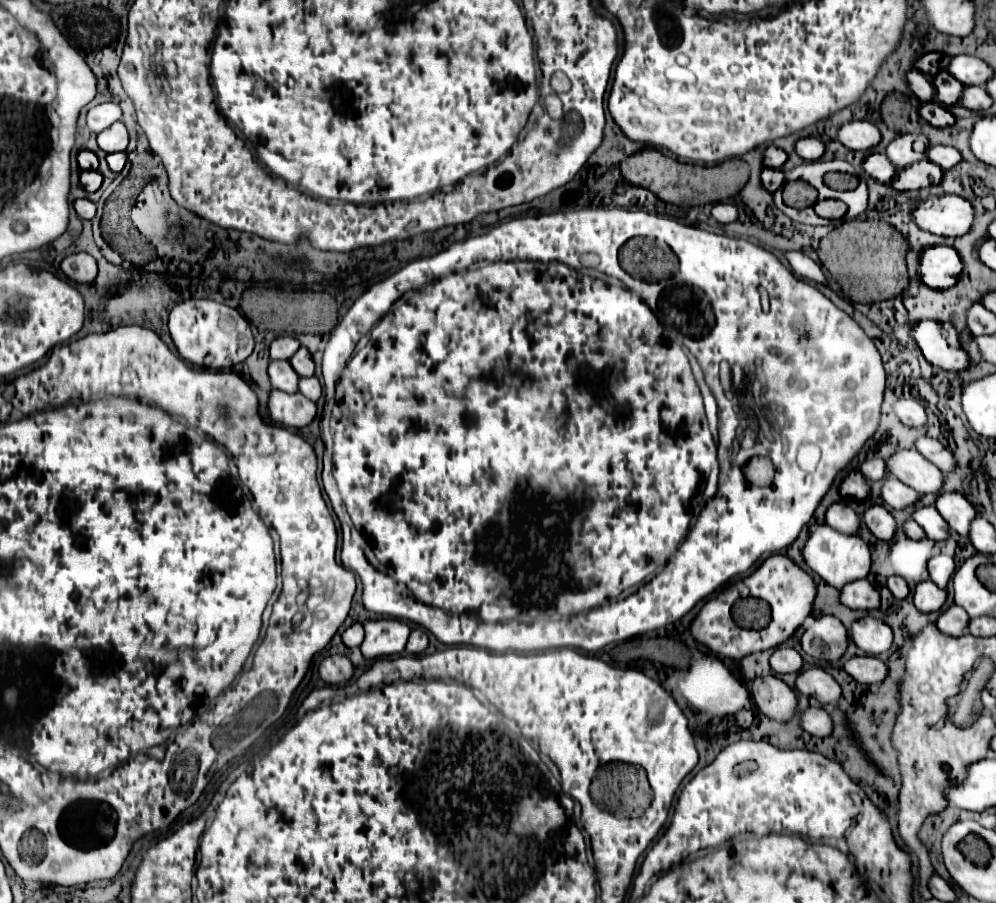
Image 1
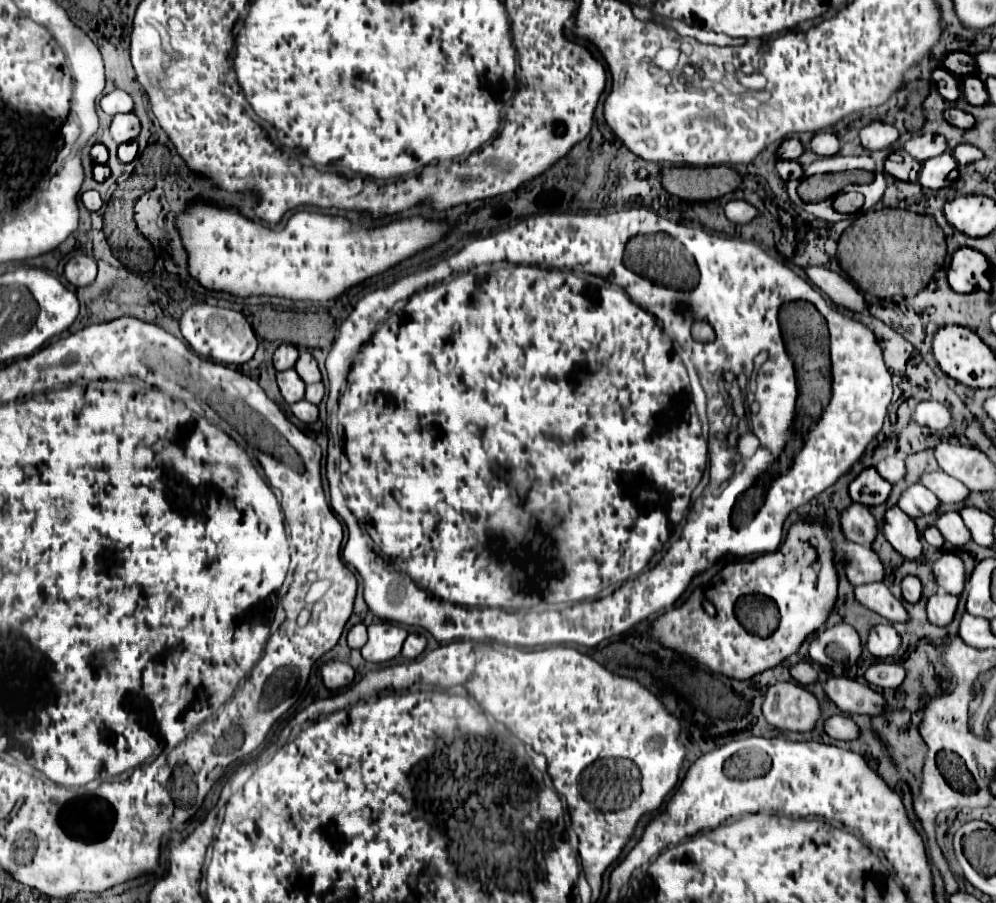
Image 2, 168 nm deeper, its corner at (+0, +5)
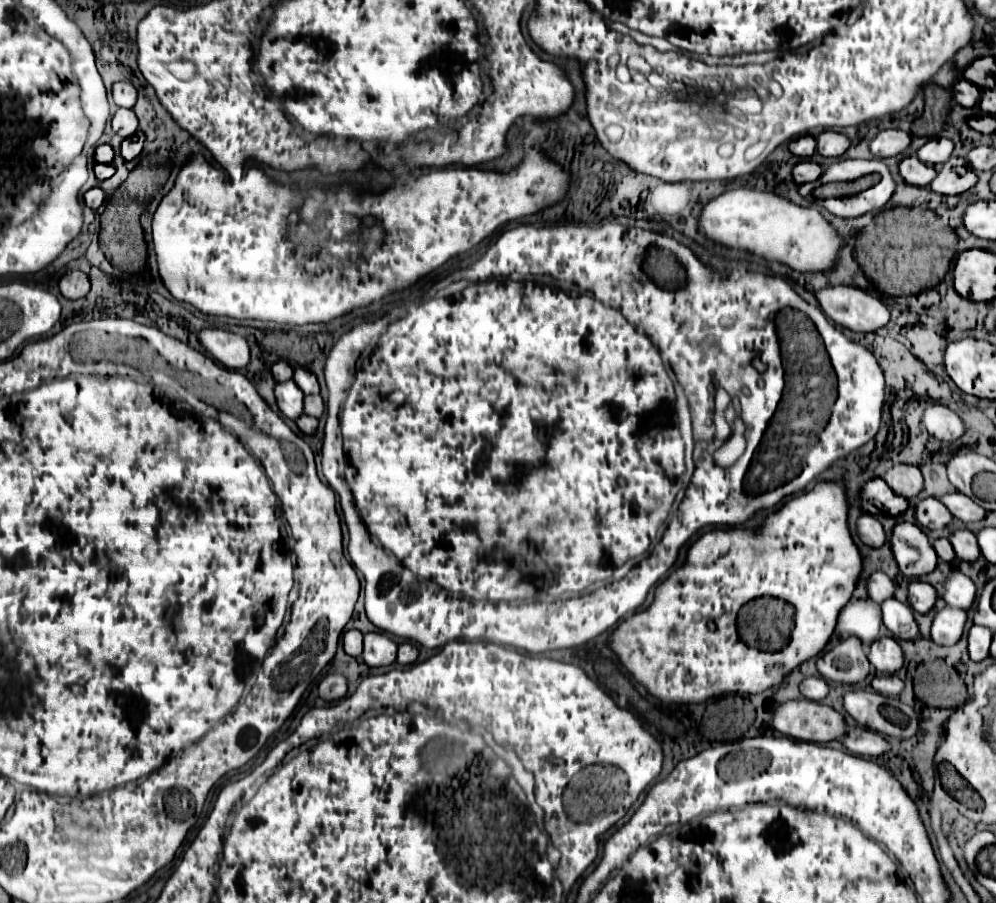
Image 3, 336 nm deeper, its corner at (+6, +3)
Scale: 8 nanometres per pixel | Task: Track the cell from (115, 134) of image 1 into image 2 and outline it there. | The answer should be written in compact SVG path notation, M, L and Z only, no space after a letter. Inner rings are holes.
M124 113L124 115L116 115L112 119L110 125L110 135L112 139L120 145L120 143L128 143L132 139L136 139L140 133L140 121L134 113Z

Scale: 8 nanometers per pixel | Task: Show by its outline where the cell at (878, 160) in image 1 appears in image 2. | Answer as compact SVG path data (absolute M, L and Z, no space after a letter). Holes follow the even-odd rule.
M896 149L884 159L884 171L900 181L916 181L920 171L920 161L912 159L906 151Z

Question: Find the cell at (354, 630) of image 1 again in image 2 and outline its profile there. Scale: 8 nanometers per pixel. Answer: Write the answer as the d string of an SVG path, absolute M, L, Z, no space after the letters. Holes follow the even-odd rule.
M356 623L350 631L348 631L348 645L350 649L362 649L366 643L366 627L362 623Z

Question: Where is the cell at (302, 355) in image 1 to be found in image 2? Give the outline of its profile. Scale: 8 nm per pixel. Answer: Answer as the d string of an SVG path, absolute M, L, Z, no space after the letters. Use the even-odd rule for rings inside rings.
M302 351L300 353L294 369L298 371L298 375L302 377L304 383L316 383L316 381L320 381L320 371L318 371L316 359L312 357L310 351Z

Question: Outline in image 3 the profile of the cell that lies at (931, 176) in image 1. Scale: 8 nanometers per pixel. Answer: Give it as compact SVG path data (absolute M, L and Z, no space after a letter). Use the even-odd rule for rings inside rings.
M952 157L942 167L936 167L938 175L930 183L930 189L942 195L960 195L976 185L976 171L972 171L966 159Z

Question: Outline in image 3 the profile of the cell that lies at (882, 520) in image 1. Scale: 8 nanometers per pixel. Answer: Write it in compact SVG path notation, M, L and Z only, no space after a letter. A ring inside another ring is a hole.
M898 523L892 531L892 551L906 577L922 577L936 569L938 555L926 533L912 523Z

